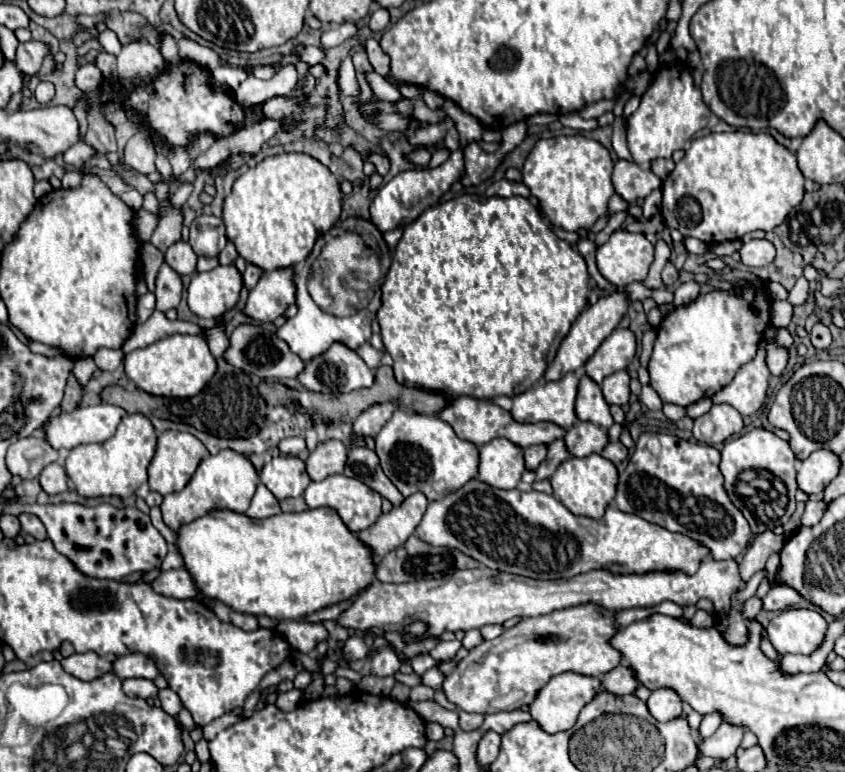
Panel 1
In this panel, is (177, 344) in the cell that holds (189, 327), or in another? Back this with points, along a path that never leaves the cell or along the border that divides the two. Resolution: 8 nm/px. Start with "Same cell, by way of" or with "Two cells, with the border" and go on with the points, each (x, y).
Two cells, with the border (124, 353), (146, 348), (153, 344), (153, 342), (173, 334), (197, 335), (205, 339)

